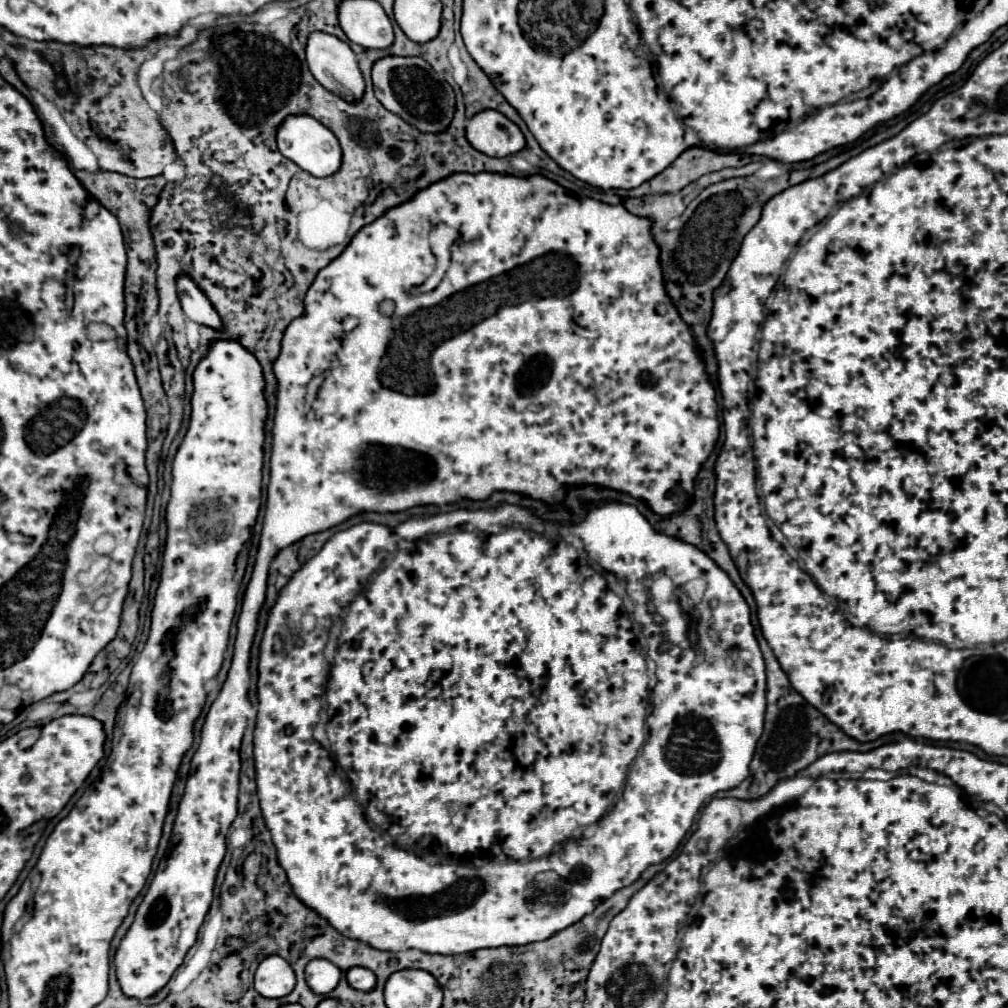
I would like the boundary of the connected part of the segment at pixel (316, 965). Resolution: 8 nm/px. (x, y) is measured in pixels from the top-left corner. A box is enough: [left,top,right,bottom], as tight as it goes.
[305,959,341,995]

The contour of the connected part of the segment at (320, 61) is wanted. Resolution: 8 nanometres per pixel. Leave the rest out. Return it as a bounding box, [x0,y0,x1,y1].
[305,31,365,101]

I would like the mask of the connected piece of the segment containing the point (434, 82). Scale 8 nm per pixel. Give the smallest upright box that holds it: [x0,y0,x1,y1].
[371,55,455,133]

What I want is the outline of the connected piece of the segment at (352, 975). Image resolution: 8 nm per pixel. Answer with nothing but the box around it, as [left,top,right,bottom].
[345,967,375,991]

